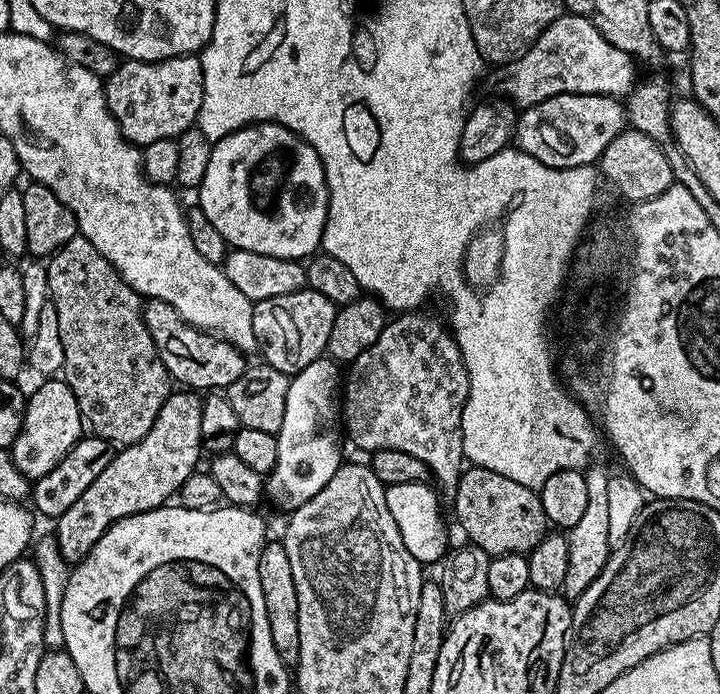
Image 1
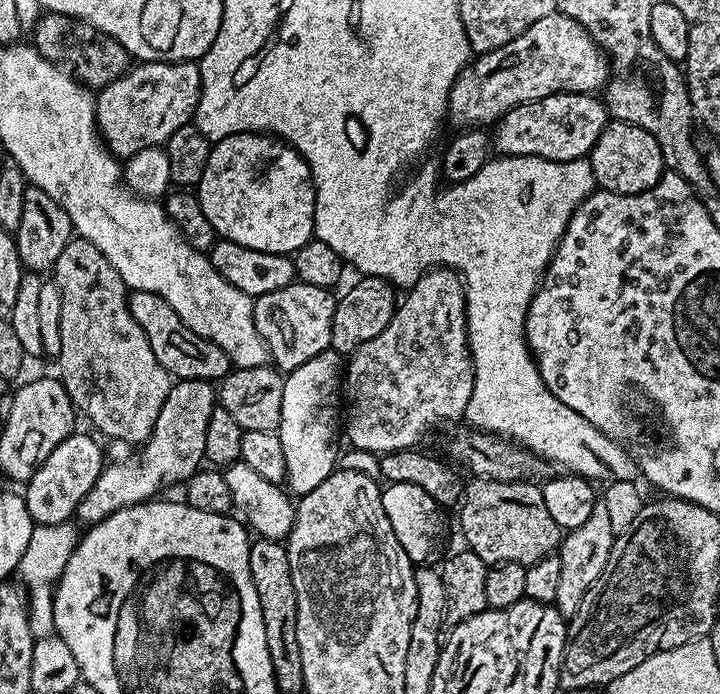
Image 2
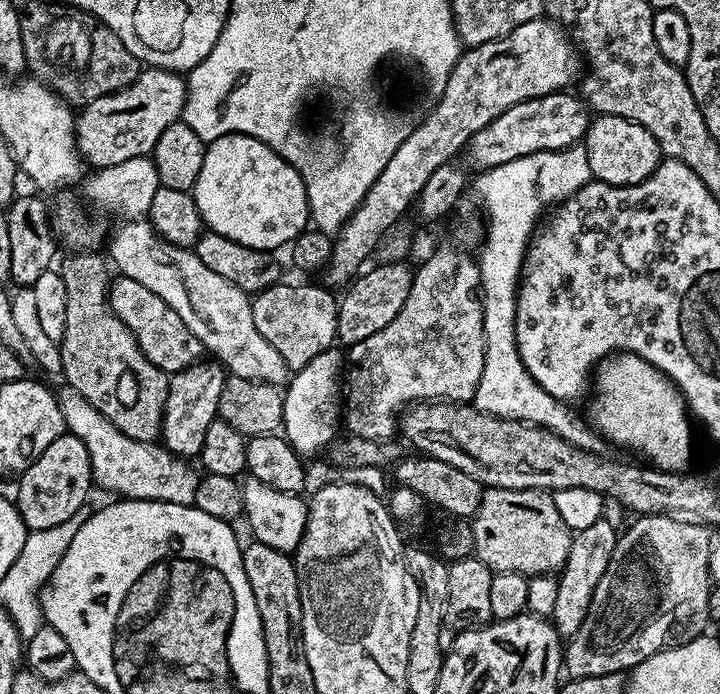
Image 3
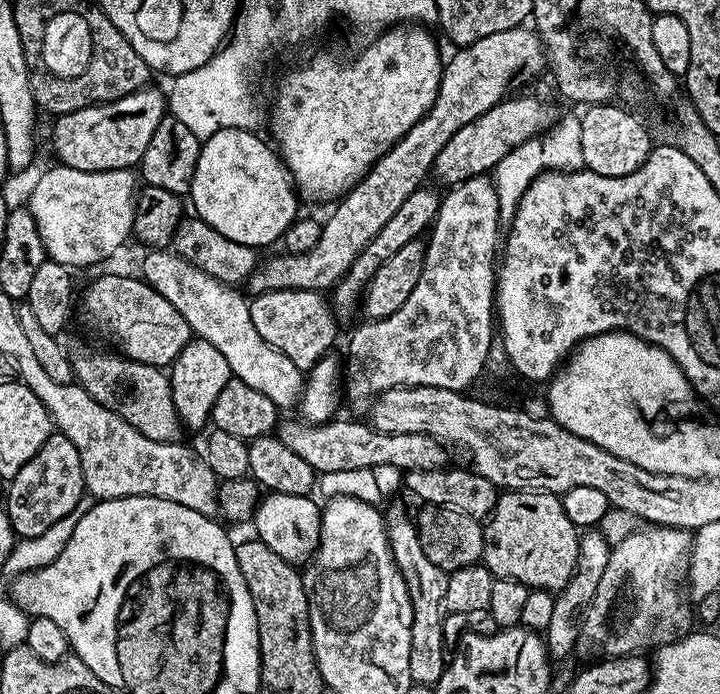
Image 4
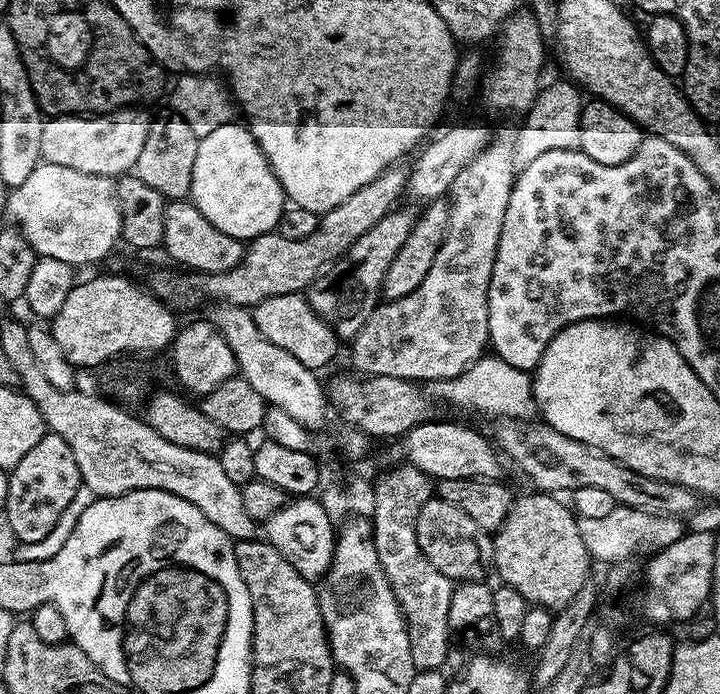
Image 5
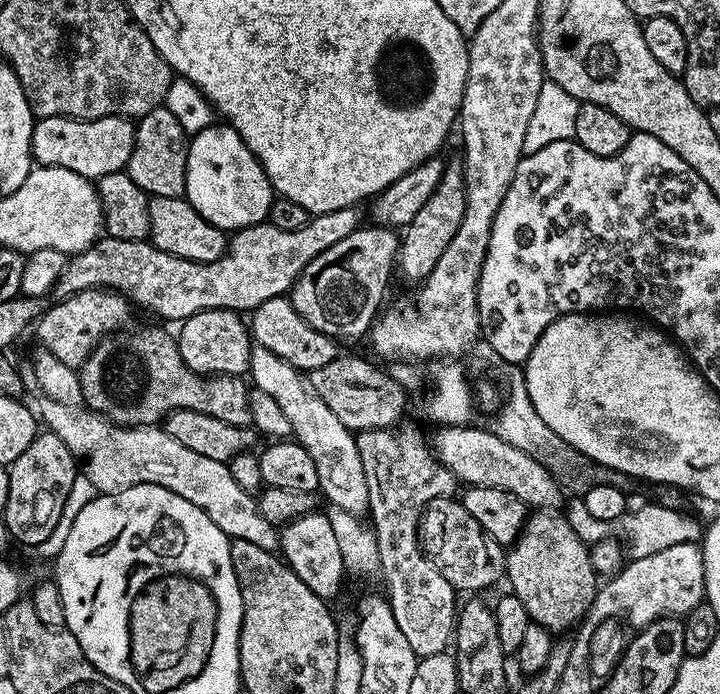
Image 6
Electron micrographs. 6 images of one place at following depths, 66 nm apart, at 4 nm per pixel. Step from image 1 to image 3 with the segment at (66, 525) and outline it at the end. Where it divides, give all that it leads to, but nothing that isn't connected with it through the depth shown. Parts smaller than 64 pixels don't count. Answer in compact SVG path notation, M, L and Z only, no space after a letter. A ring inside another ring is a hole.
M193 362L181 372L173 372L167 377L168 393L164 399L162 443L176 456L199 457L202 441L206 438L206 430L210 422L218 418L218 398L222 398L226 372L219 363L204 363Z

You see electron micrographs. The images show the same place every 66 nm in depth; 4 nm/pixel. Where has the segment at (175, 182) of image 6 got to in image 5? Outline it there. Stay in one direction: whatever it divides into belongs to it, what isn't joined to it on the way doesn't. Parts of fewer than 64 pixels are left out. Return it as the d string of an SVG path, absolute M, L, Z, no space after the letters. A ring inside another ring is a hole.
M165 112L165 116L160 116L157 120L155 117L149 123L146 143L142 146L142 154L138 154L134 175L146 182L146 186L158 190L158 194L162 194L165 201L188 200L192 194L194 158L198 158L200 137L175 112Z

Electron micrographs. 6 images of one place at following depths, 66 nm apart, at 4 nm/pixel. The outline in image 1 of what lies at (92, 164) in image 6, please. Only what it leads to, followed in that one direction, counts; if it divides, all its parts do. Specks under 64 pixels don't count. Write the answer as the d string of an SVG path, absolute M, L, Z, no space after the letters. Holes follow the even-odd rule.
M175 56L169 60L129 60L113 70L112 75L104 80L104 97L113 118L118 122L120 133L137 146L147 146L159 140L175 140L187 128L197 123L204 93L204 75L200 65L200 56Z

